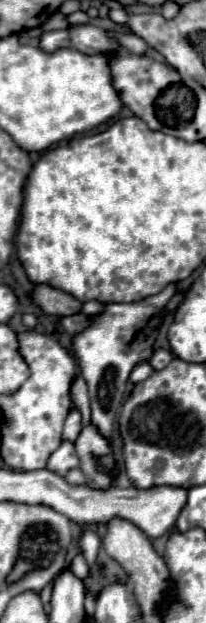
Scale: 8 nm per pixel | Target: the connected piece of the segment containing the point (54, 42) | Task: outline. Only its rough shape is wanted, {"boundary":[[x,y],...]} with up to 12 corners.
{"boundary":[[47,31],[39,47],[47,53],[69,47],[69,33]]}

